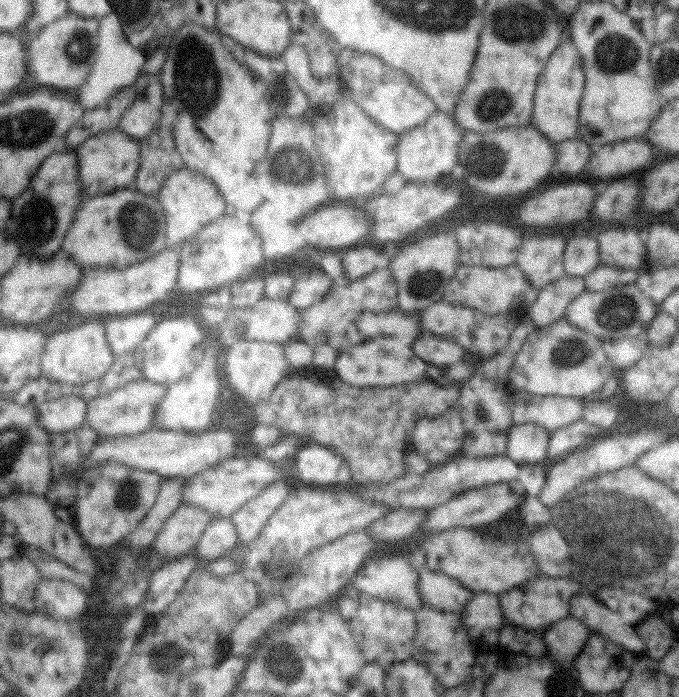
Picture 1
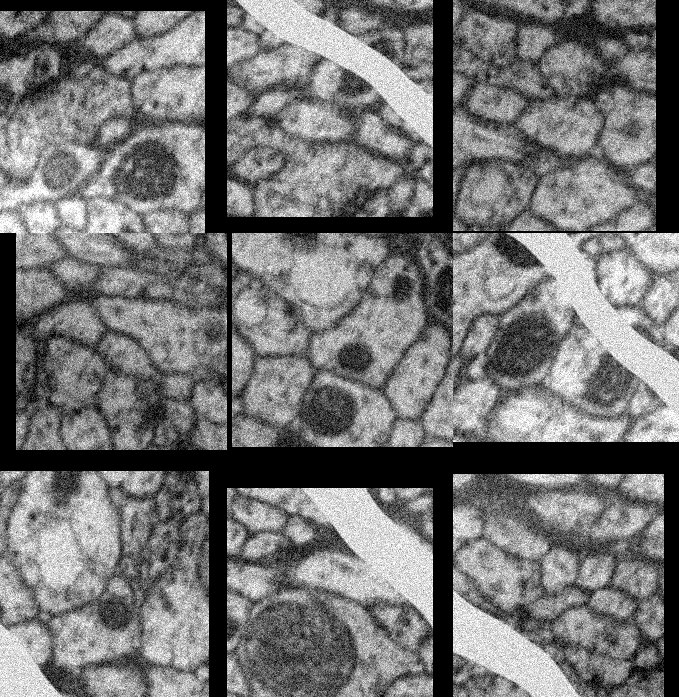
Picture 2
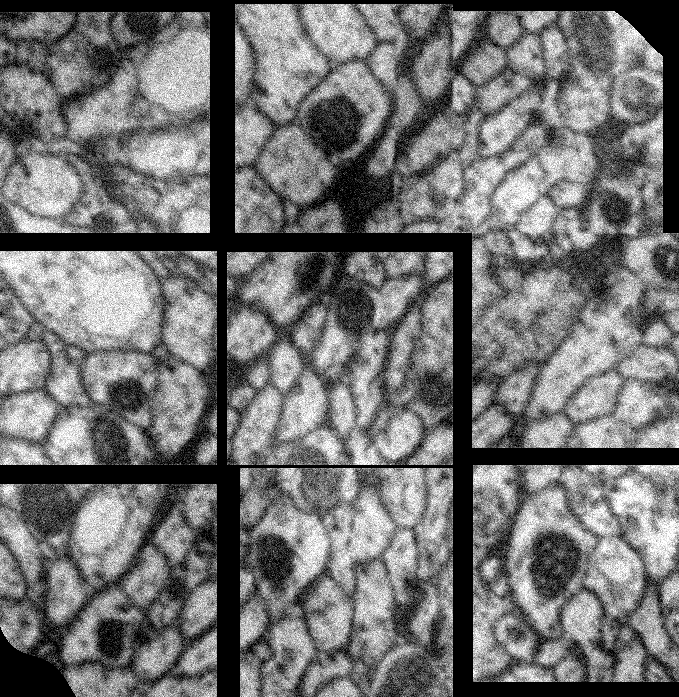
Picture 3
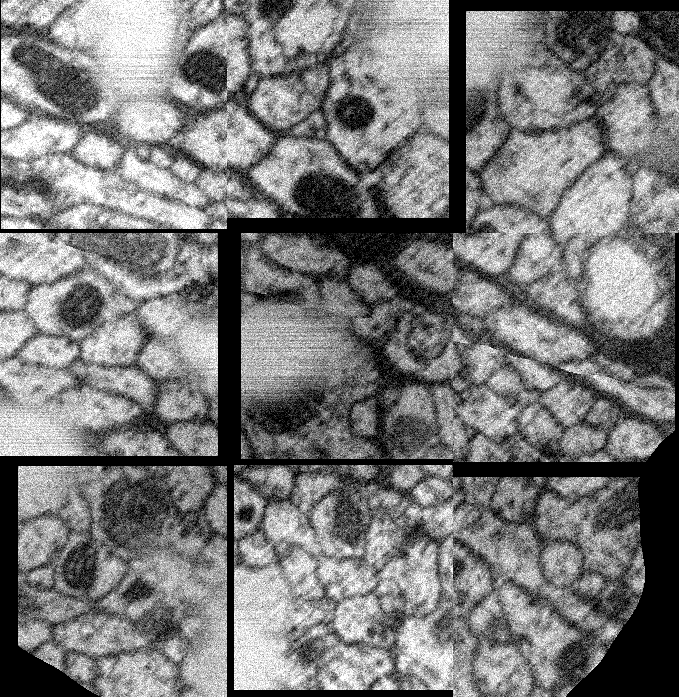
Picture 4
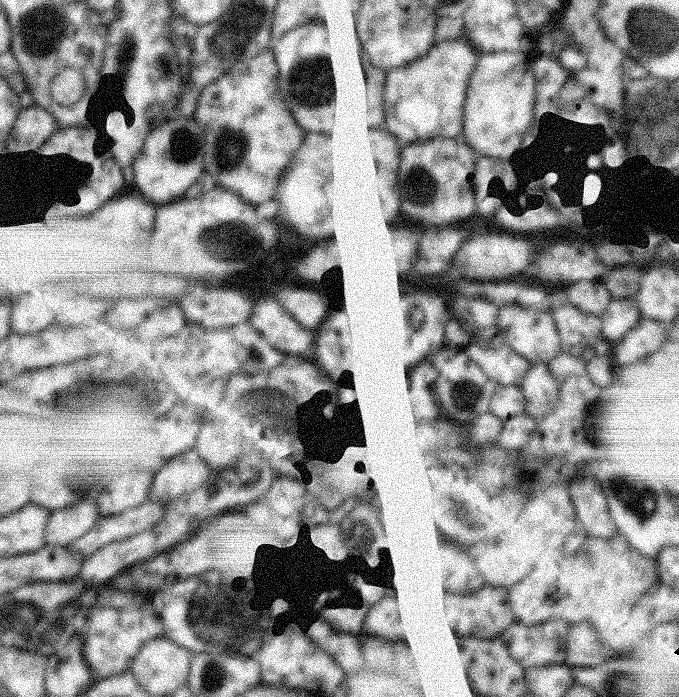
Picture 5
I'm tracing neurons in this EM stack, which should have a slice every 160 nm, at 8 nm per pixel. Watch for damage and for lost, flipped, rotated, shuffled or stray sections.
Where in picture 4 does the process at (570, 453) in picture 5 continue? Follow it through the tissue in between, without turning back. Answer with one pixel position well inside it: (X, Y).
(512, 551)

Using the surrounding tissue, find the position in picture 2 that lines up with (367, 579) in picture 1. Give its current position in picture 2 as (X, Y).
(73, 319)

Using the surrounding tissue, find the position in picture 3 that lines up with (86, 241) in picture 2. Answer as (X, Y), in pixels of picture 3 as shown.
(486, 378)

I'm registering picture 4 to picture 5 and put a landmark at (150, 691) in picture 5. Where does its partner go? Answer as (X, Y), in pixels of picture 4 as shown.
(27, 550)

